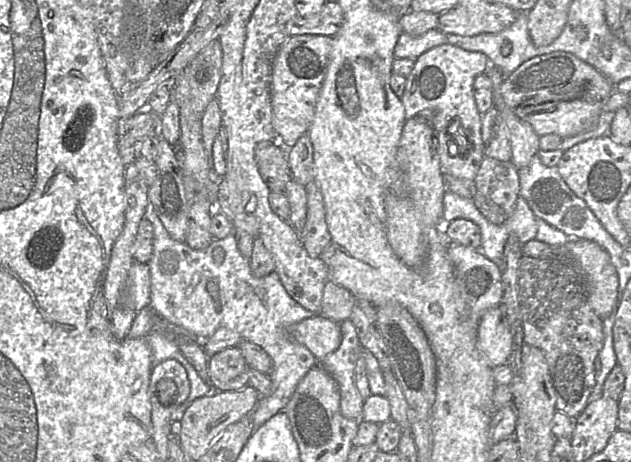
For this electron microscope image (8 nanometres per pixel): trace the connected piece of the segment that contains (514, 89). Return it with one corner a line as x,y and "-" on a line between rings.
554,51
528,60
506,75
500,85
506,105
528,122
539,136
557,134
562,138
595,129
614,90
615,85
592,65
565,51

